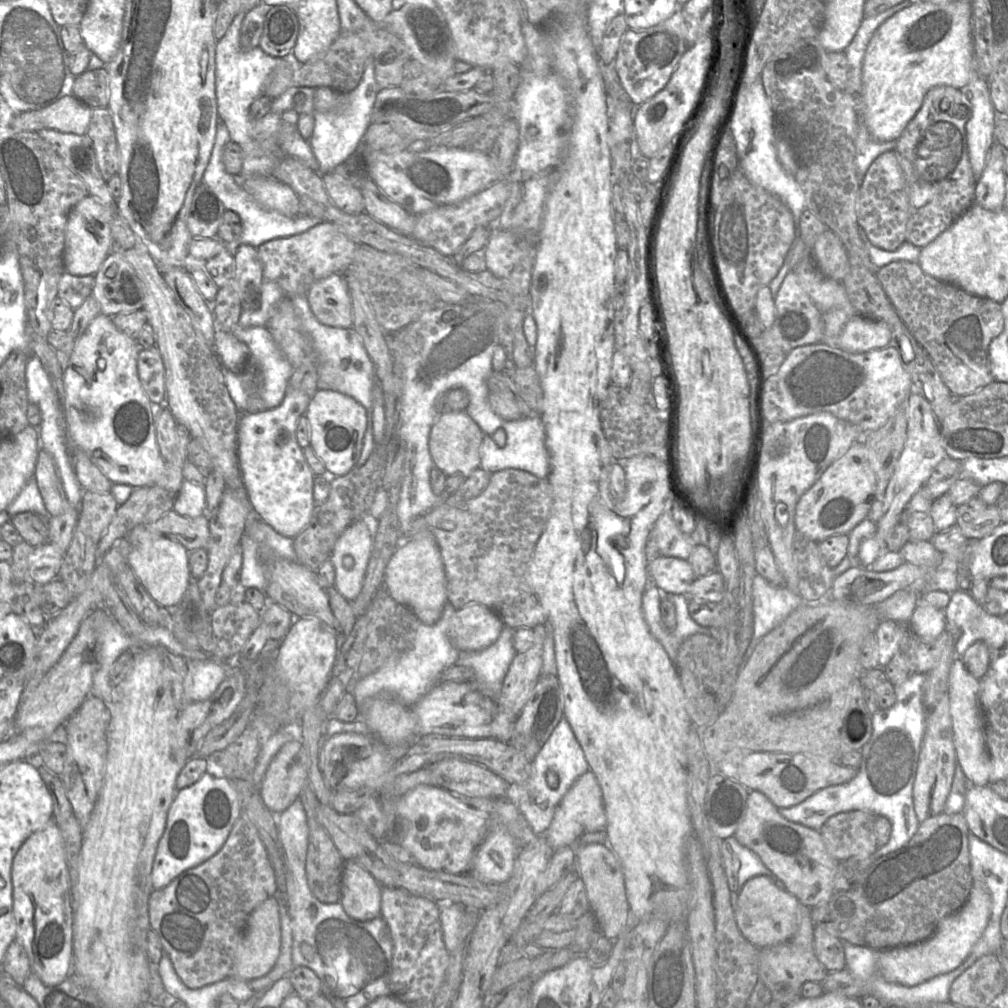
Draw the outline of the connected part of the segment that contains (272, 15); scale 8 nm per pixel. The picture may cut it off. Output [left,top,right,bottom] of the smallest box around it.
[259,5,299,57]

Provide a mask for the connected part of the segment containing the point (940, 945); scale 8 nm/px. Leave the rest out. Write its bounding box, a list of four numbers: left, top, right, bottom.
[879,885,992,986]

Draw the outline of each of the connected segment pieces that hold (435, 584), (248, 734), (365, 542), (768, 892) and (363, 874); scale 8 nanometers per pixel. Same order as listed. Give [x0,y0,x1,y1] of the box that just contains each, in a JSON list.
[[384,531,447,624],[204,726,261,780],[329,518,372,601],[733,875,798,948],[341,861,382,921]]

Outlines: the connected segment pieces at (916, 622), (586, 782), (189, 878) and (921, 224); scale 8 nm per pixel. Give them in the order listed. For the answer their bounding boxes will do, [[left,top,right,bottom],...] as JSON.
[[909,604,946,641],[544,770,606,850],[148,816,278,989],[893,86,977,248]]

